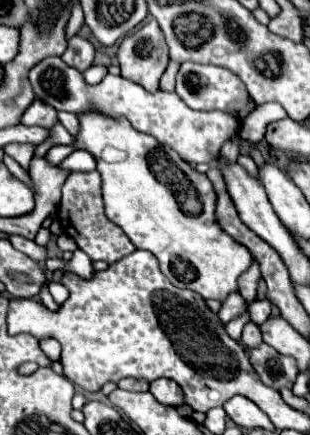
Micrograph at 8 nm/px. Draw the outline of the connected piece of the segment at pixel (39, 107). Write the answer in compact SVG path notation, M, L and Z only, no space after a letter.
M38 99L26 109L26 113L20 119L22 125L38 125L38 127L52 127L56 121L58 121L58 117L56 117L54 107L46 105Z

